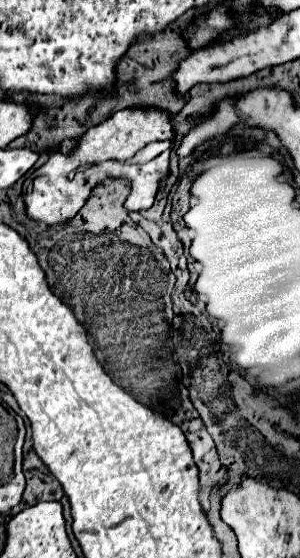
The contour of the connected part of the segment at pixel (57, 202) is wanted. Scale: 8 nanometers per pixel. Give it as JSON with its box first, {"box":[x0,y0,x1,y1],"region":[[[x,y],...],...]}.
{"box":[24,109,172,225],"region":[[[124,109],[114,113],[108,121],[88,129],[72,155],[54,153],[50,159],[24,183],[24,201],[28,217],[42,221],[46,225],[64,223],[78,213],[82,203],[86,203],[90,191],[104,179],[122,177],[132,181],[132,191],[124,203],[127,211],[150,209],[160,185],[160,179],[168,175],[170,149],[162,151],[146,163],[132,161],[146,145],[156,141],[172,139],[170,113],[160,109]]]}

